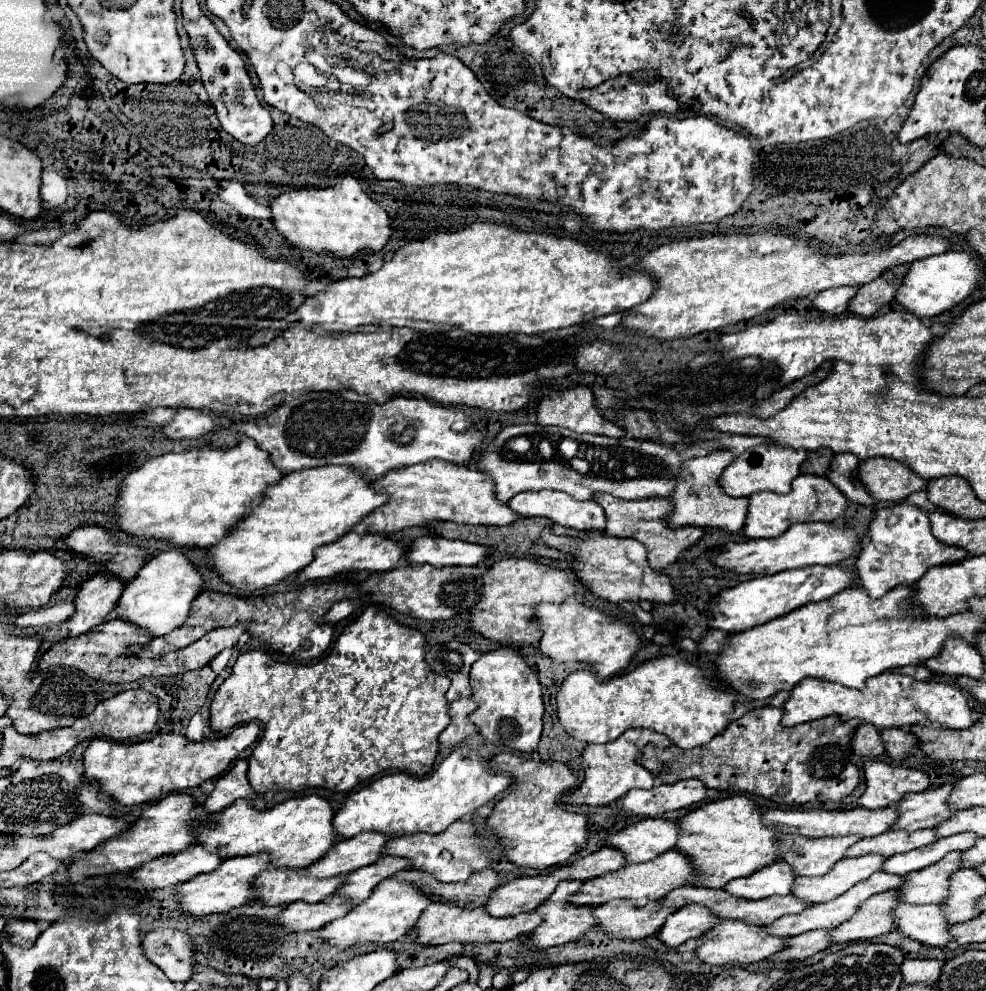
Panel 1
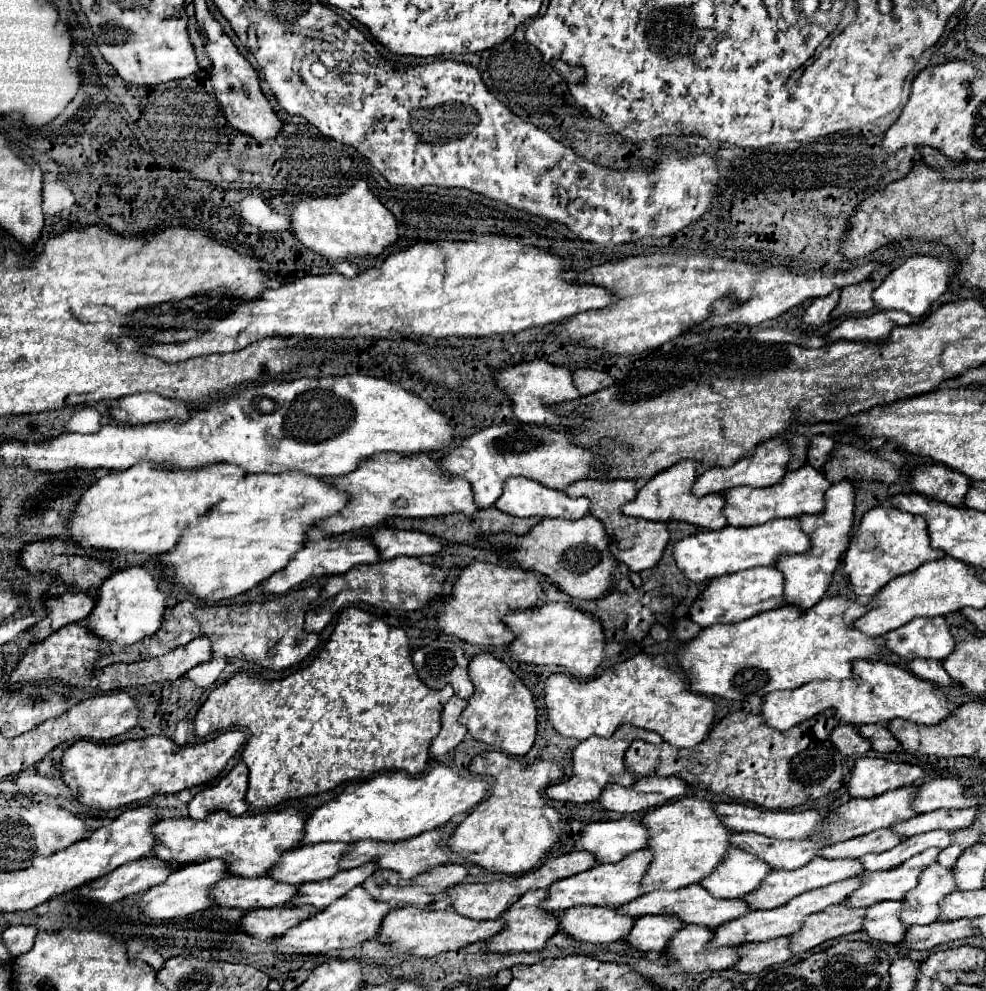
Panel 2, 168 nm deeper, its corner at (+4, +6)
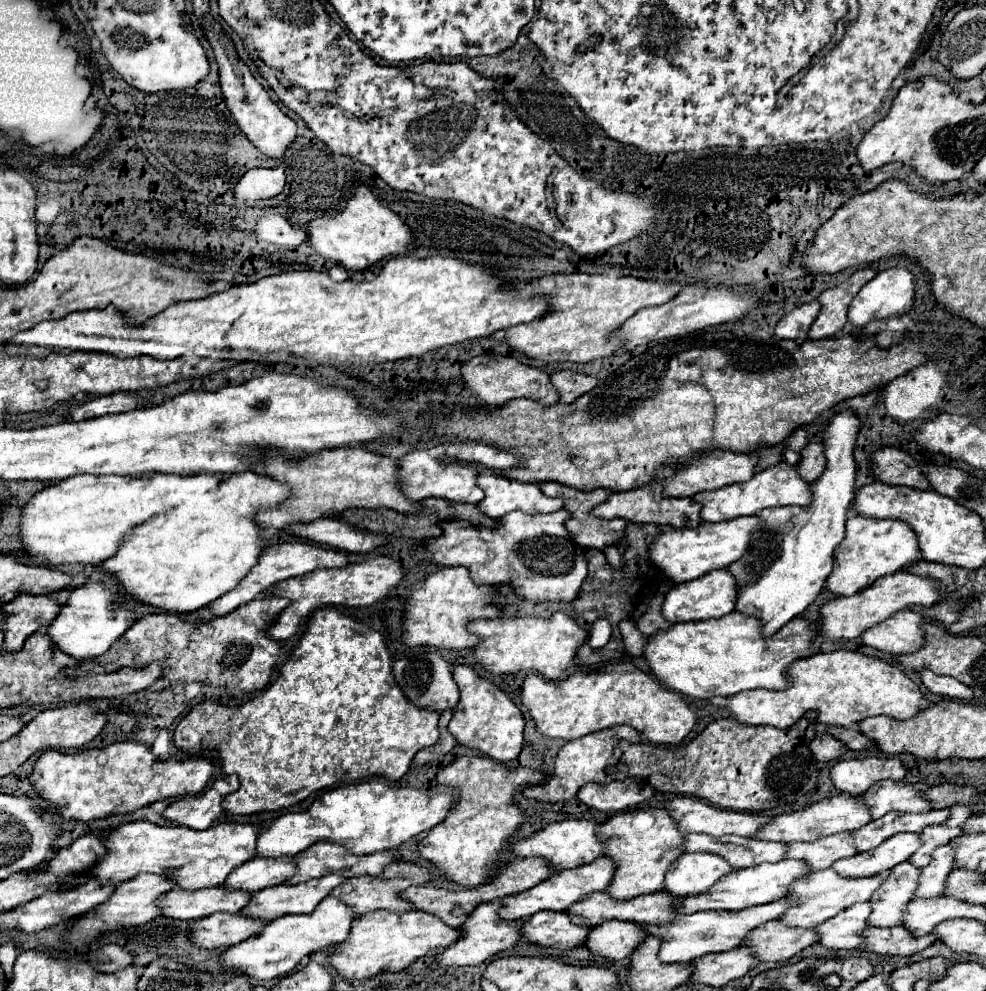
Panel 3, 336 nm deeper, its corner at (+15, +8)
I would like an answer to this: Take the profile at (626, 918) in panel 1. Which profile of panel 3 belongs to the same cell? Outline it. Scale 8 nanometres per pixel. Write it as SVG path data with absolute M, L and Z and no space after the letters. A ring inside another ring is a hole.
M542 910L542 912L536 912L534 916L530 916L530 918L522 924L522 936L524 936L524 938L528 938L530 942L540 944L540 946L556 946L556 948L560 948L560 950L566 950L566 948L574 948L574 946L584 944L586 938L588 938L588 932L590 932L590 928L574 924L574 922L570 920L570 914L568 914L568 912Z

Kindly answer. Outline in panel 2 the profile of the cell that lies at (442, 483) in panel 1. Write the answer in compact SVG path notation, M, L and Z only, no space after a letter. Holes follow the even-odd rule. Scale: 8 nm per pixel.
M375 454L371 462L363 462L359 470L351 474L329 480L335 490L351 492L351 502L331 518L319 522L319 530L329 536L355 532L361 528L375 528L387 518L429 518L453 512L463 512L467 516L477 512L473 502L471 486L465 478L451 478L443 474L429 454Z

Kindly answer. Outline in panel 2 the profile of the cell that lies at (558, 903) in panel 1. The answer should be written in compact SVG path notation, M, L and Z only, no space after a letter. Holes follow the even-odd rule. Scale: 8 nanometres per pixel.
M533 890L533 892L527 892L523 898L519 898L511 908L507 908L503 912L503 920L505 920L505 926L499 934L491 936L487 940L487 950L491 952L497 952L497 954L507 954L507 952L535 952L535 950L541 950L545 946L545 942L557 932L557 926L559 926L559 912L553 914L553 912L547 912L547 910L541 910L539 904L547 898L547 890Z

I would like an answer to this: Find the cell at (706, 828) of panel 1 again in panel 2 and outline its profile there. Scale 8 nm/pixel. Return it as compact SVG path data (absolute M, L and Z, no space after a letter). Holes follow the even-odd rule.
M681 798L649 810L641 822L647 830L651 830L651 844L647 842L647 848L655 854L651 860L651 870L647 870L647 878L643 878L645 894L655 890L679 890L687 884L699 882L715 870L727 848L731 848L731 832L719 822L713 812L713 802L709 800Z

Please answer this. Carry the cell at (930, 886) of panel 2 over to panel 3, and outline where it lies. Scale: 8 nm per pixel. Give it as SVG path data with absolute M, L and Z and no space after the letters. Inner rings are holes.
M898 864L892 868L892 876L872 896L870 926L902 926L906 906L916 894L920 868L914 864Z

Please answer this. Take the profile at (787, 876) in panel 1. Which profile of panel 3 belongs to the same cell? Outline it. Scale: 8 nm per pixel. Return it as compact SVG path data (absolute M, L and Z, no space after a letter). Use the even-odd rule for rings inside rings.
M694 852L694 854L686 854L680 858L680 864L676 864L676 868L672 868L672 872L668 872L668 880L666 880L666 890L668 892L676 892L676 896L698 896L708 892L720 878L724 878L726 874L734 872L736 868L726 862L722 856L712 854L712 852Z

